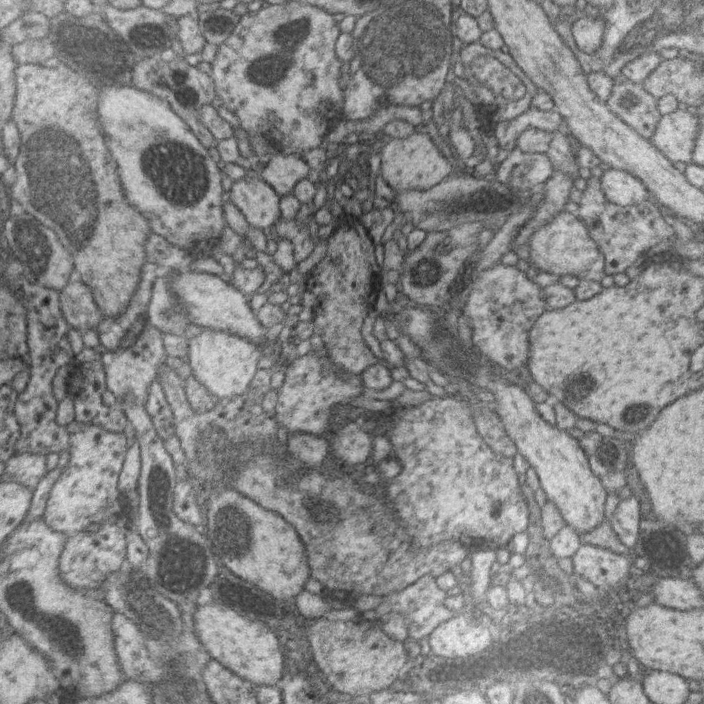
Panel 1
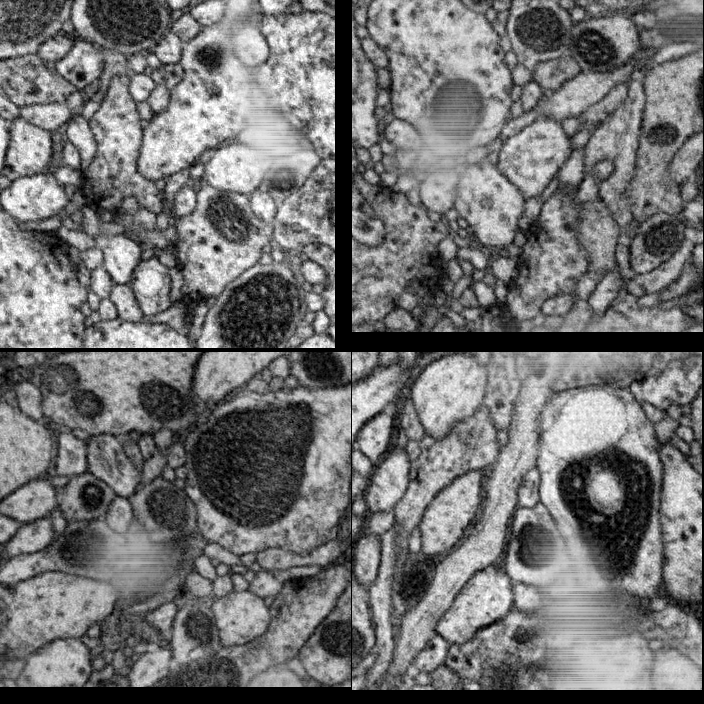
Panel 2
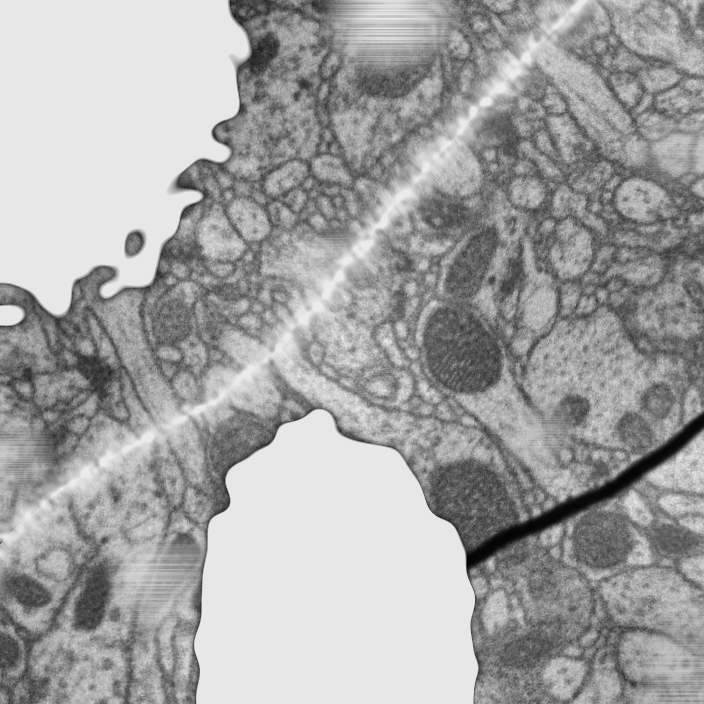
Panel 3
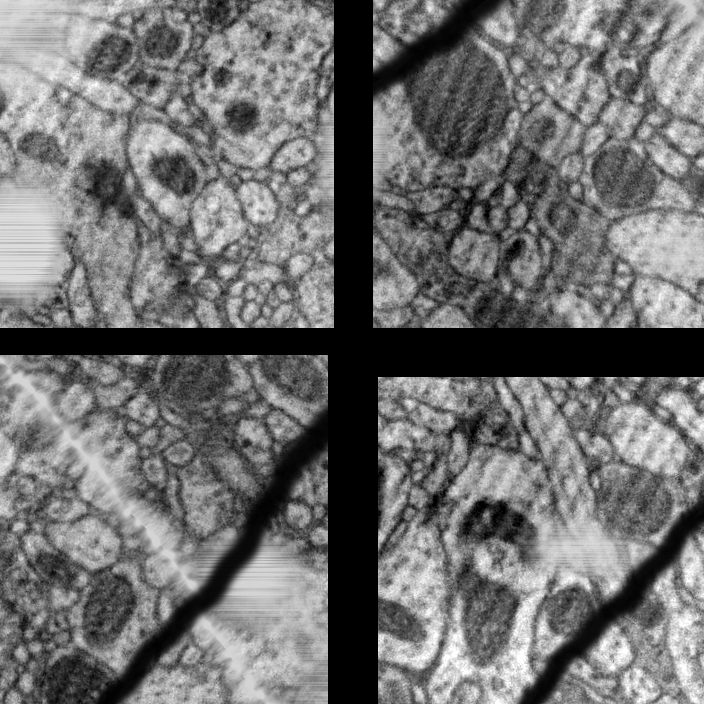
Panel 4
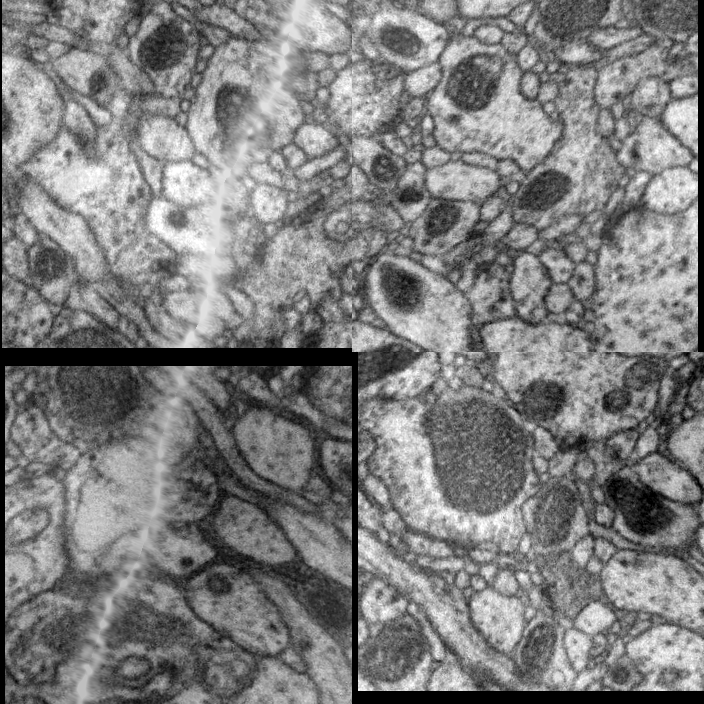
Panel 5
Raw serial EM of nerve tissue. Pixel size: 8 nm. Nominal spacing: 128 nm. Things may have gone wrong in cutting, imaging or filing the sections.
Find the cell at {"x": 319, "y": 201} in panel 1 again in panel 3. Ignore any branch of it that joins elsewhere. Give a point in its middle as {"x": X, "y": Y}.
{"x": 312, "y": 262}

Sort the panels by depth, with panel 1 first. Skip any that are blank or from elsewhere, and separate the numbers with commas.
1, 3, 4, 2, 5

